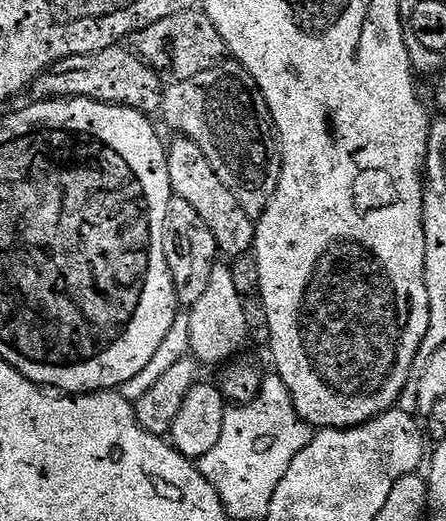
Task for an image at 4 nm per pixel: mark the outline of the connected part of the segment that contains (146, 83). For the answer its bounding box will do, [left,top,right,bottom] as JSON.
[31,48,163,112]

